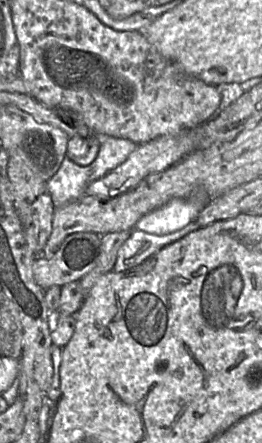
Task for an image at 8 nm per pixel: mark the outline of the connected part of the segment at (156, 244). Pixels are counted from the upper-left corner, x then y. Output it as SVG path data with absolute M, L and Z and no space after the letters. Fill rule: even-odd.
M193 221L182 229L166 235L154 235L133 229L129 238L118 251L113 270L116 272L130 270L143 263L163 247L180 240L199 228L200 225Z

